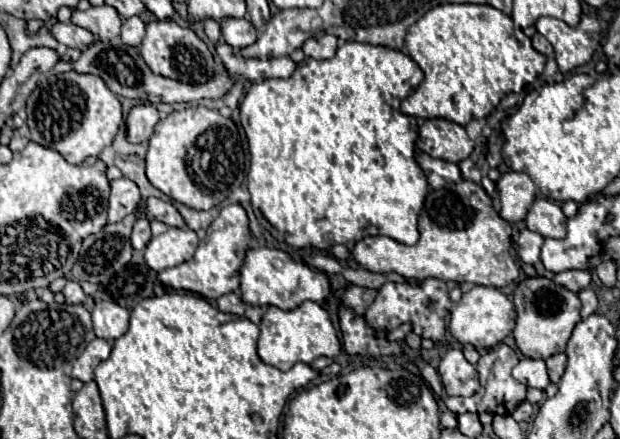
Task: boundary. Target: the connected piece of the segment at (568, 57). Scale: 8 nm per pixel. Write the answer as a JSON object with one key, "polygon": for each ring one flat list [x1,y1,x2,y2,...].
{"polygon":[[583,16,577,28,571,28,557,18,539,18,537,32,543,34,555,48,557,66,563,74,587,64,601,38,599,22,589,16]]}

